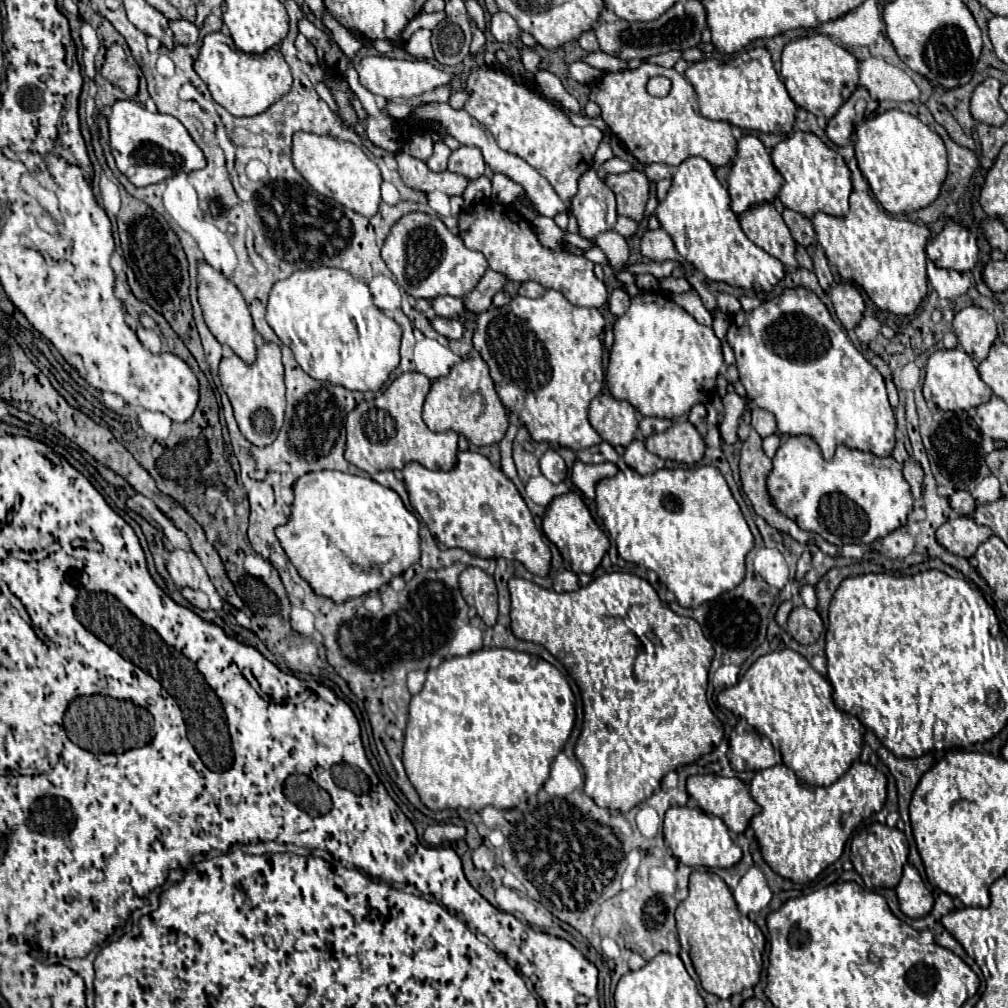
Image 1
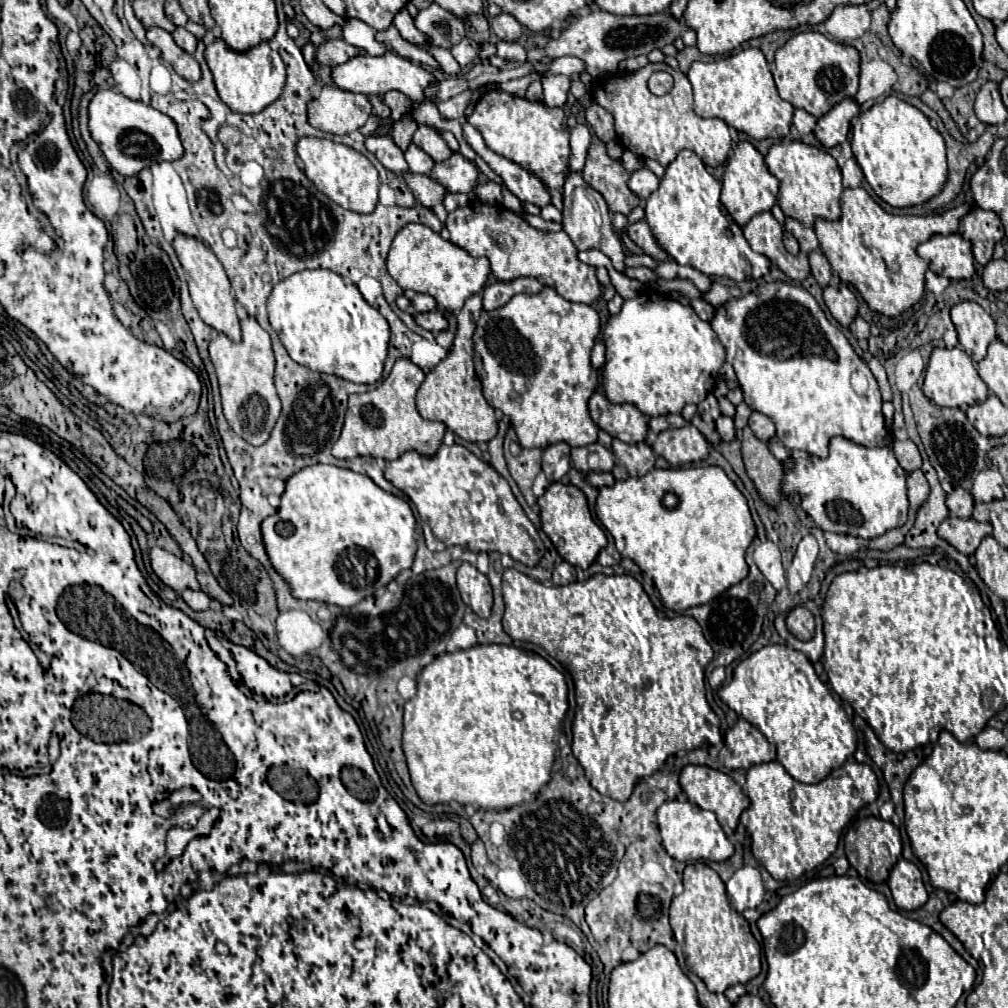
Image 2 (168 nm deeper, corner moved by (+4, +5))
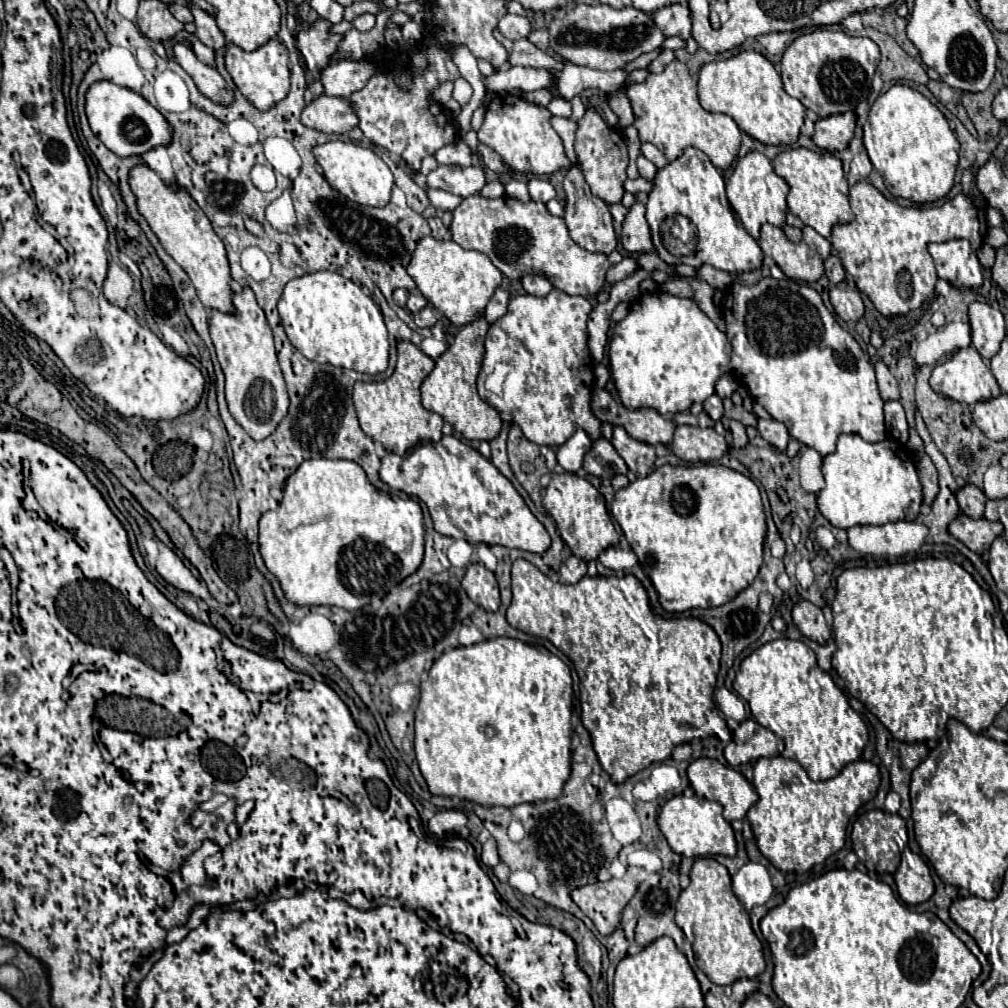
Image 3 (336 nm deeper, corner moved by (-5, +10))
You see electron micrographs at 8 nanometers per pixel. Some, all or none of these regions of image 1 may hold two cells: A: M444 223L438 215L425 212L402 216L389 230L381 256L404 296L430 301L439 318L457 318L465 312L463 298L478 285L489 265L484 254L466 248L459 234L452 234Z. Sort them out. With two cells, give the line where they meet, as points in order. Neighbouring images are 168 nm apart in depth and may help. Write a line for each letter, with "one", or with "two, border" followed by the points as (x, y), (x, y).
A: two, border (462, 299), (453, 295), (438, 295), (430, 301)

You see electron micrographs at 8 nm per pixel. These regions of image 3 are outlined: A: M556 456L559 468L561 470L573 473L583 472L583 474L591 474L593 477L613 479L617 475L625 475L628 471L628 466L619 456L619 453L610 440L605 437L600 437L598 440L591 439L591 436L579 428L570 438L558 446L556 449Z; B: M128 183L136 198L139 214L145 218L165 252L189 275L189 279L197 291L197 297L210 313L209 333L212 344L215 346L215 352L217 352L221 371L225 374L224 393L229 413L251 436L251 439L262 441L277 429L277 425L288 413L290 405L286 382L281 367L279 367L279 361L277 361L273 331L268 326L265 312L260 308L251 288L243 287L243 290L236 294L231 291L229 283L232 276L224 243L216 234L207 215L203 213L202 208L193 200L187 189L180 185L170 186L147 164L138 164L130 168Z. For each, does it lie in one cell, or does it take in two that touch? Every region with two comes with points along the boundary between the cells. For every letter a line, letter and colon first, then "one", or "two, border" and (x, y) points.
A: two, border (594, 440), (583, 457), (582, 469)
B: two, border (233, 292), (231, 294), (232, 312), (220, 311), (218, 309), (212, 309), (209, 312)

